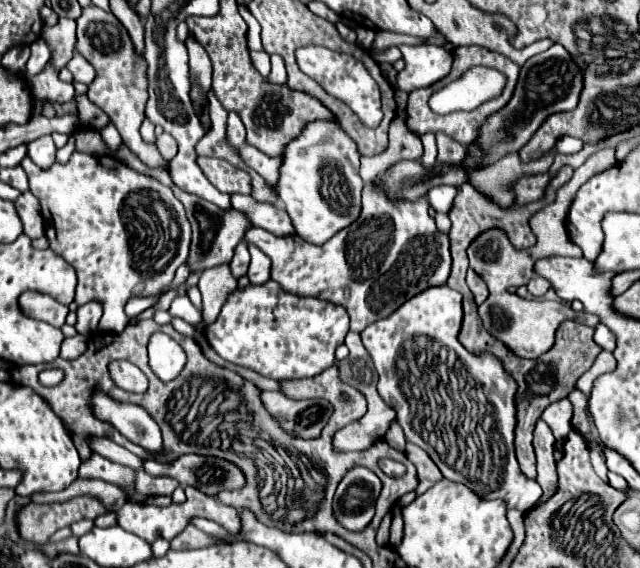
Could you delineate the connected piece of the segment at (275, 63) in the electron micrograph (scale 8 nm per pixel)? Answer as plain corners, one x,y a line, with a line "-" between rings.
272,55
272,73
266,77
268,83
276,83
276,85
284,85
286,83
286,69
284,69
284,61
276,55

